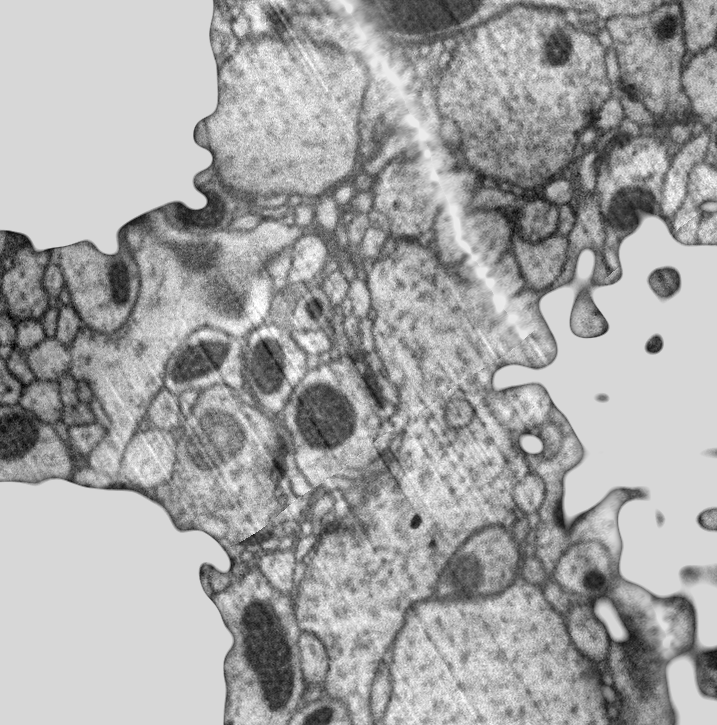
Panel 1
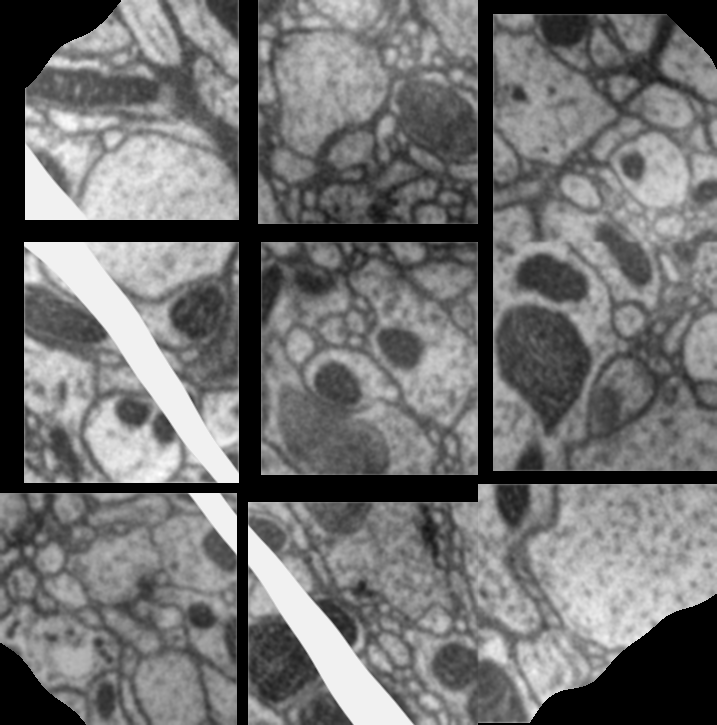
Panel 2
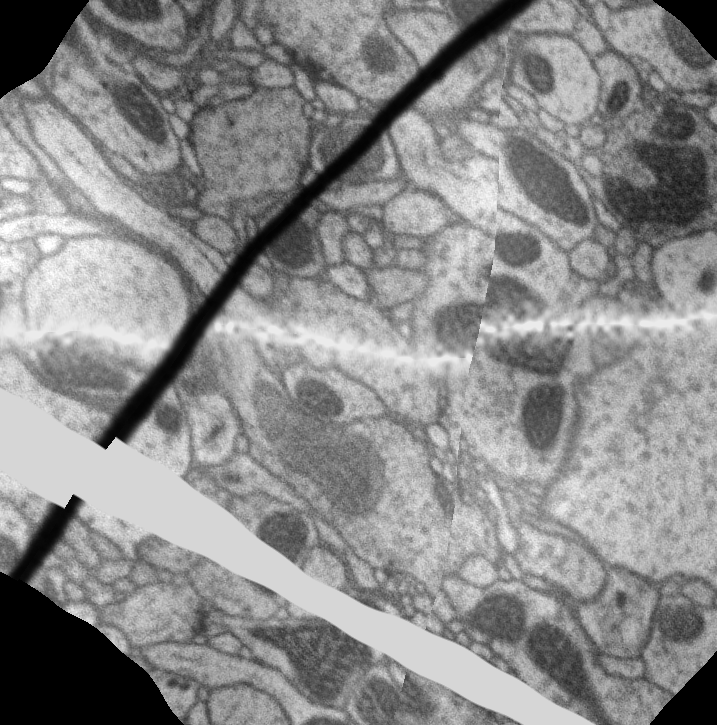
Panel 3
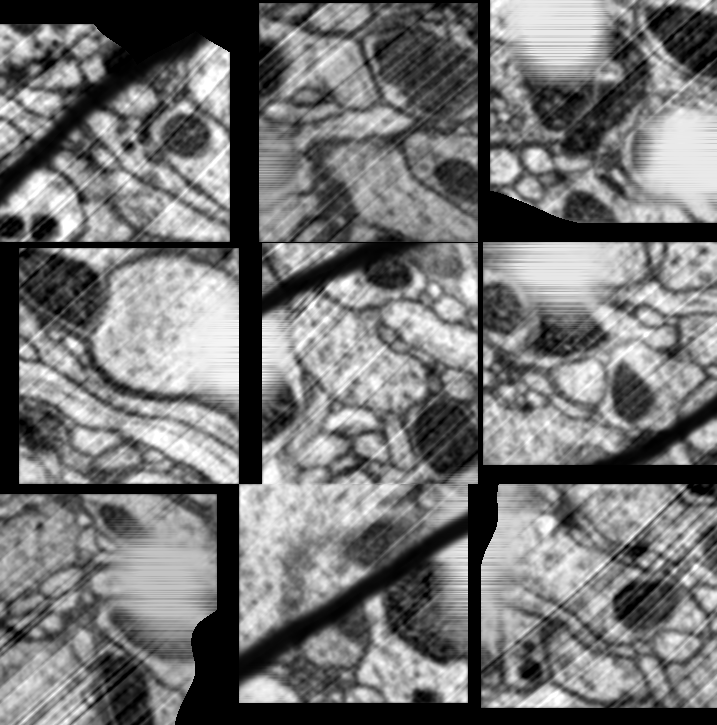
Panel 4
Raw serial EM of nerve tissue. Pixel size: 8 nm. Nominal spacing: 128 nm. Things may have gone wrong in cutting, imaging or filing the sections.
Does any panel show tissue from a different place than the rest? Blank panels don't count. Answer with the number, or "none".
none

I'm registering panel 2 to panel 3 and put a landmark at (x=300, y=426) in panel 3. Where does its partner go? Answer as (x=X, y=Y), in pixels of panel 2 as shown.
(x=314, y=411)

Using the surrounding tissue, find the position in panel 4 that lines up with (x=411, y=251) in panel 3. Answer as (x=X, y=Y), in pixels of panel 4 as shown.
(x=335, y=471)

